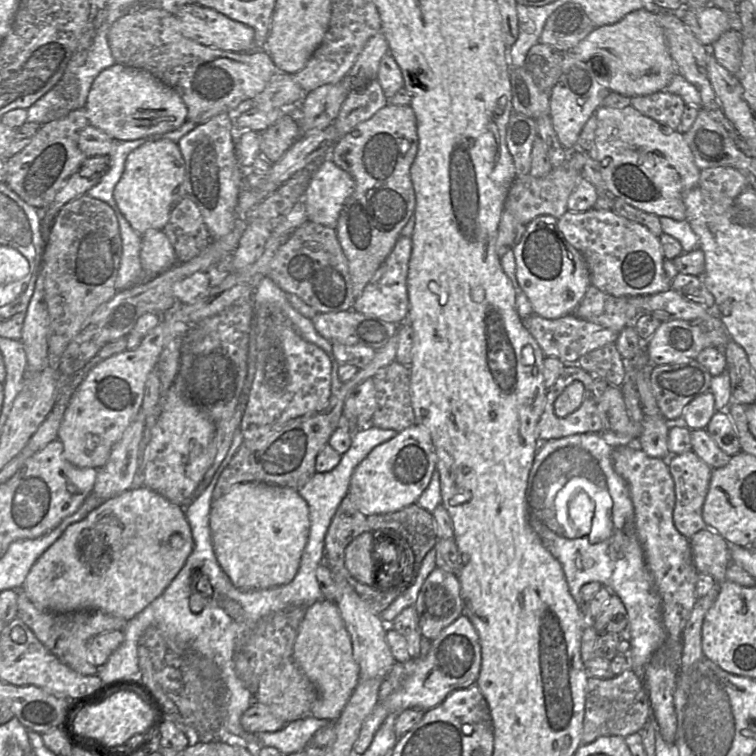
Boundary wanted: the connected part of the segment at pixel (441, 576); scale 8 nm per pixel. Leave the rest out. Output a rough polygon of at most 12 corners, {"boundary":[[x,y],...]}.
{"boundary":[[436,567],[414,606],[434,640],[463,614],[457,576]]}

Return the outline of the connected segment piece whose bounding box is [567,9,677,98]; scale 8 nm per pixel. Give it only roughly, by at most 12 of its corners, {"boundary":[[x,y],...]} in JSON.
{"boundary":[[654,10],[597,27],[567,53],[603,62],[630,98],[677,72]]}

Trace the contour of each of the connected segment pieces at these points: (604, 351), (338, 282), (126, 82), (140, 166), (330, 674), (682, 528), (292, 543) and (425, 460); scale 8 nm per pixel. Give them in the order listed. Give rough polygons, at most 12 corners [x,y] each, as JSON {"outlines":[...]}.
{"outlines":[[[615,343],[581,356],[577,364],[619,387],[626,363]],[[307,220],[267,277],[317,313],[354,310],[333,228]],[[119,63],[97,75],[84,108],[122,141],[187,120],[173,88]],[[168,139],[131,151],[113,191],[140,235],[163,230],[184,196]],[[334,602],[306,608],[292,659],[336,721],[359,681]],[[693,451],[671,455],[674,525],[690,540],[713,469]],[[294,489],[212,502],[216,559],[242,590],[288,584],[310,530]],[[417,425],[376,446],[348,495],[366,515],[416,503],[436,468]]]}

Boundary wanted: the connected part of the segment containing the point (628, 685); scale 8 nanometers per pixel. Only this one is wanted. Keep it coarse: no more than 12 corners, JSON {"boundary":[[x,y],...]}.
{"boundary":[[629,668],[588,678],[581,744],[639,732],[650,719]]}

